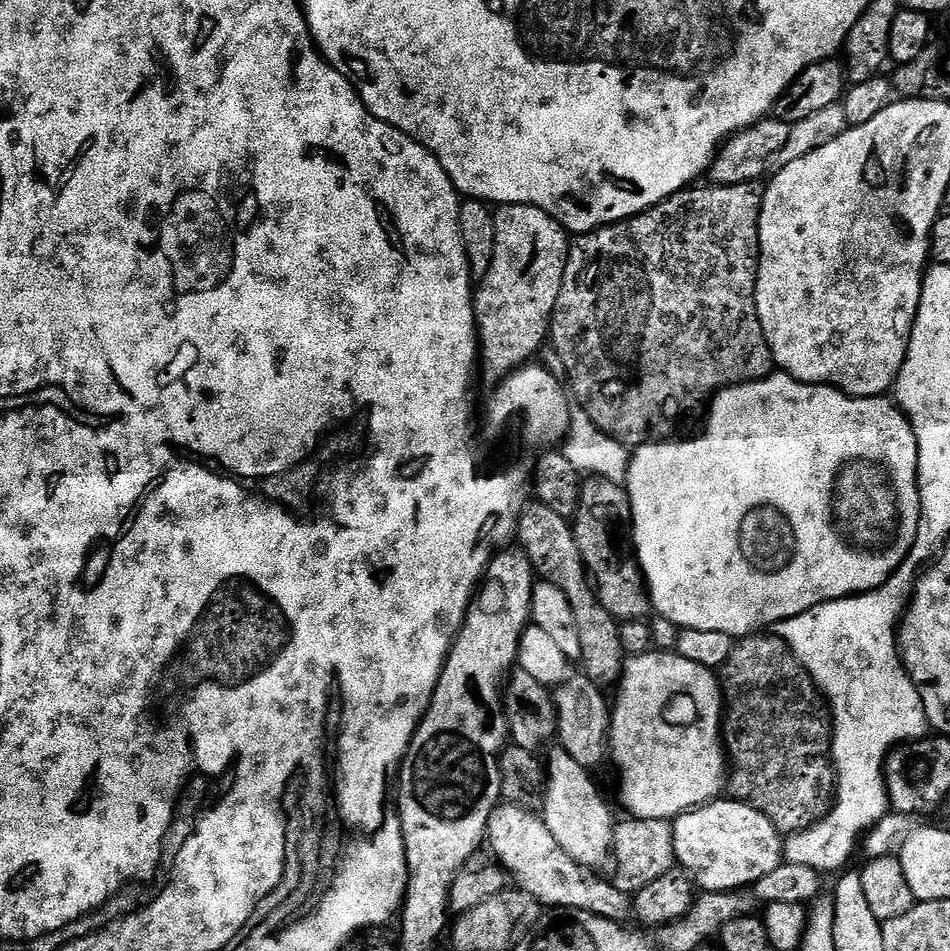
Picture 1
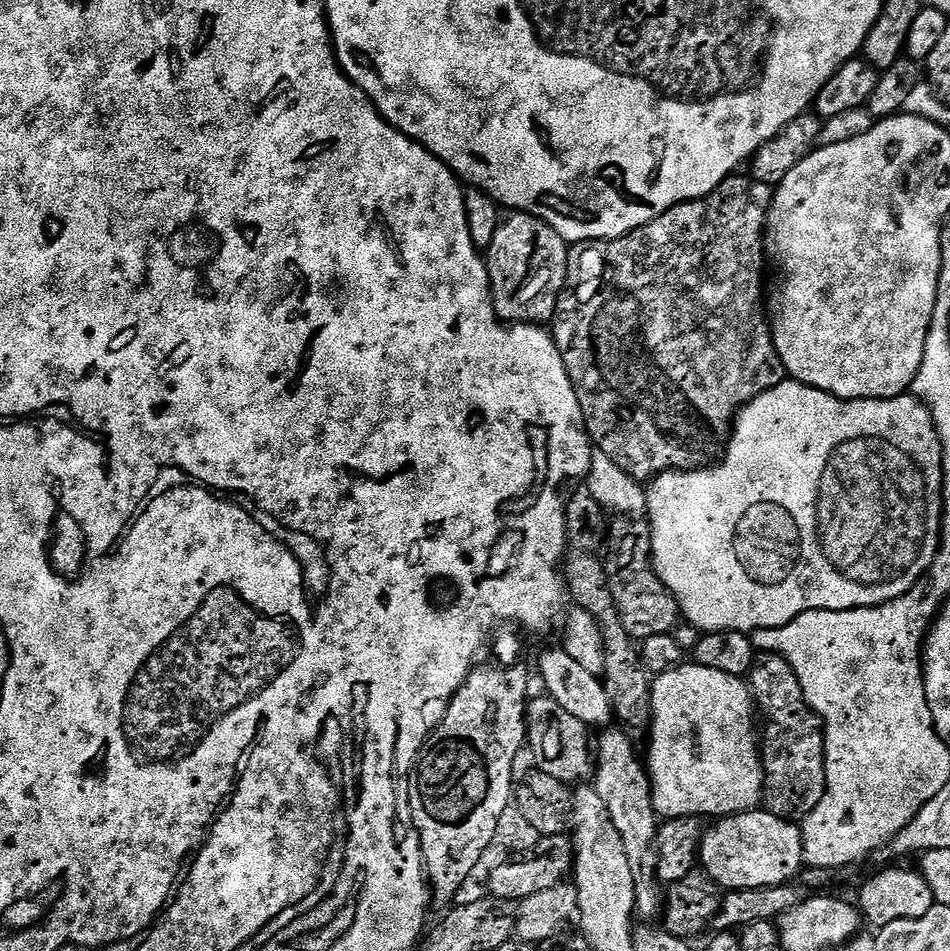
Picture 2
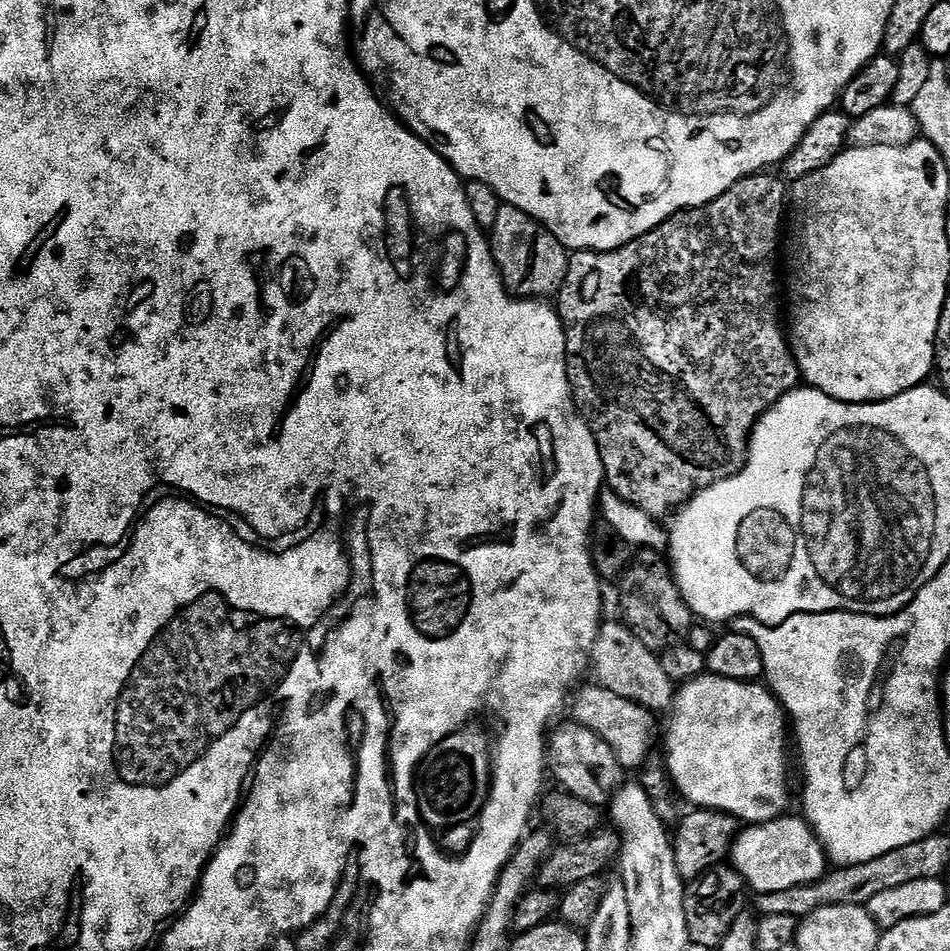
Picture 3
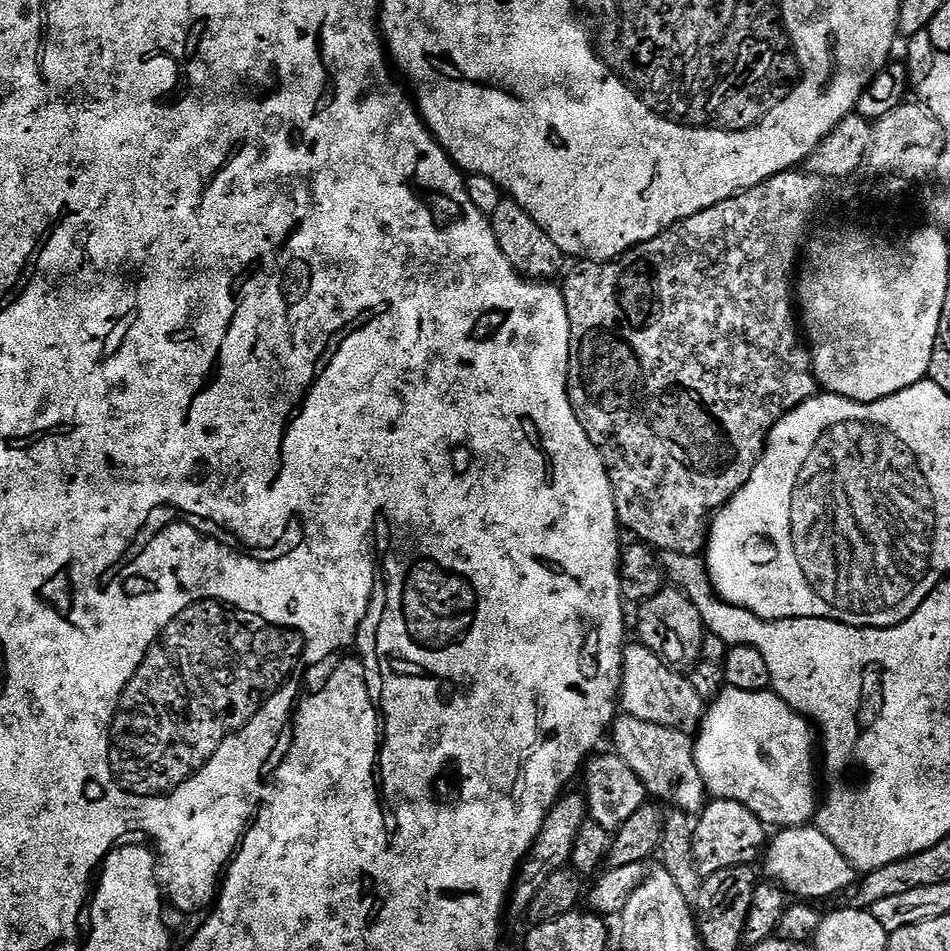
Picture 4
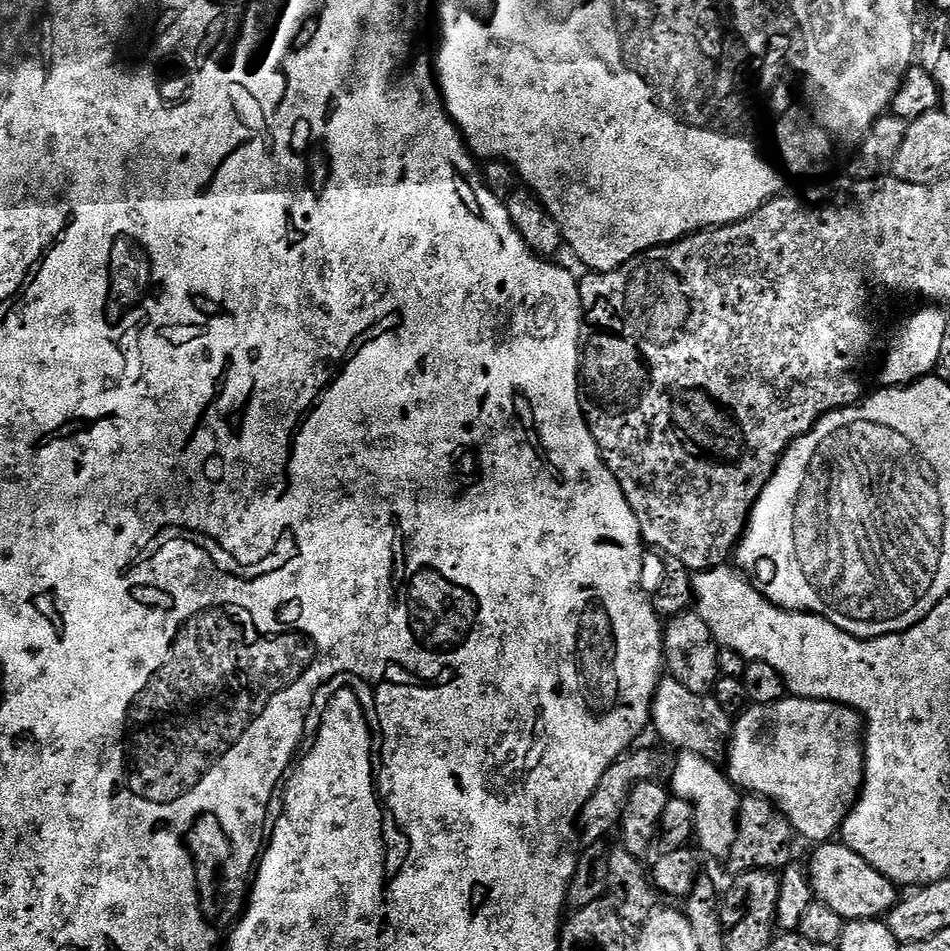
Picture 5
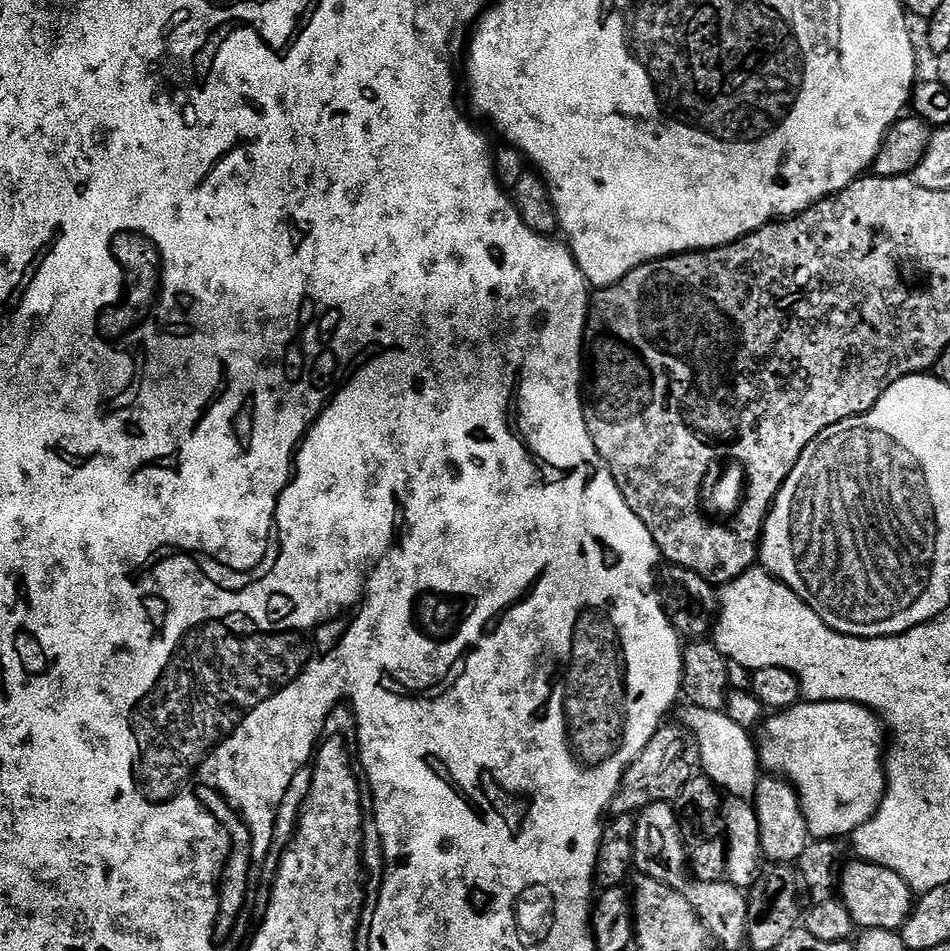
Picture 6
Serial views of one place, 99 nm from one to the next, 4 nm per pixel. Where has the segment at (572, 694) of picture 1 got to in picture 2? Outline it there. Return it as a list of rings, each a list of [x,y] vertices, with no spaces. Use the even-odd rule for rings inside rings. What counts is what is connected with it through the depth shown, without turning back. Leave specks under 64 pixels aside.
[[[612,726],[605,729],[596,746],[597,766],[592,787],[610,812],[611,821],[622,838],[627,862],[633,875],[636,909],[639,915],[652,916],[662,908],[662,886],[659,880],[660,853],[657,844],[658,813],[653,806],[651,780],[647,769],[623,729]]]

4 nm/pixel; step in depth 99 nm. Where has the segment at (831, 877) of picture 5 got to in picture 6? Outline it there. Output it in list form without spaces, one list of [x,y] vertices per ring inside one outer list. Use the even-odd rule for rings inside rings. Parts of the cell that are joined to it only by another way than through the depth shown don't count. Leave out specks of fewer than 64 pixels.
[[[859,858],[853,861],[853,864],[845,863],[839,873],[838,896],[844,901],[846,910],[850,910],[850,918],[854,918],[857,929],[881,928],[895,932],[903,928],[914,907],[912,887],[894,874],[894,870],[886,870]]]

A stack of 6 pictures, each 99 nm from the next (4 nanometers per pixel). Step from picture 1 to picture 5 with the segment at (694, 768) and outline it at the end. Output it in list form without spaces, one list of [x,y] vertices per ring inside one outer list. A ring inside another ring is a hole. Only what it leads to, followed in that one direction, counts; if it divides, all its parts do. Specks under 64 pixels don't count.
[[[788,694],[773,704],[745,707],[731,725],[727,752],[726,775],[737,789],[769,800],[788,819],[793,833],[799,839],[801,836],[804,840],[812,840],[813,845],[829,843],[839,833],[863,783],[862,718],[854,709],[829,700],[804,700]]]

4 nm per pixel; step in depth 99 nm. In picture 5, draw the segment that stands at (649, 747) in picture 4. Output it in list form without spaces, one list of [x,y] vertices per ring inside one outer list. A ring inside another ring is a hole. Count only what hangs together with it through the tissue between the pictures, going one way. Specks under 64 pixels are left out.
[[[680,752],[676,769],[672,772],[670,792],[675,799],[685,800],[694,809],[694,840],[700,843],[701,853],[727,857],[733,841],[736,840],[736,818],[740,810],[741,793],[735,784],[713,761],[696,752]]]

